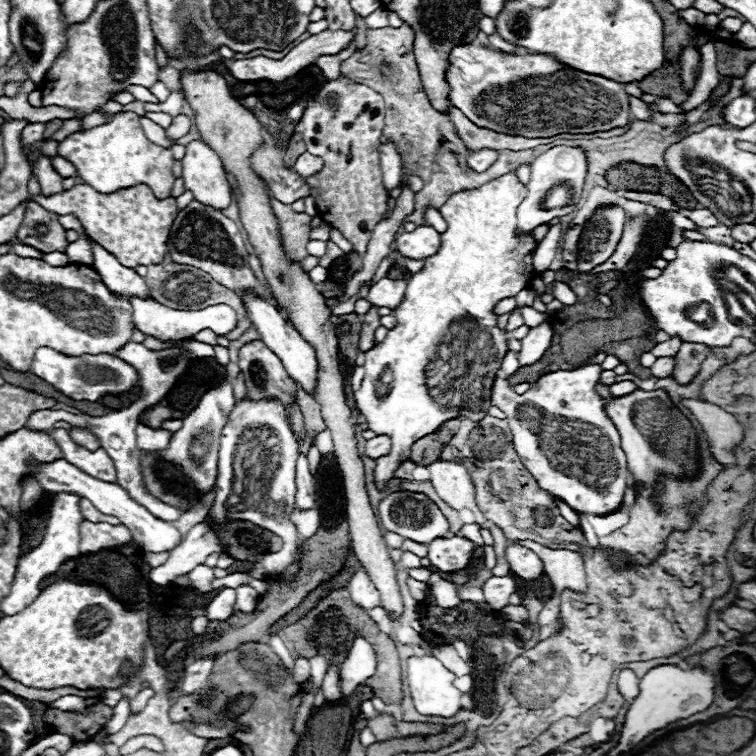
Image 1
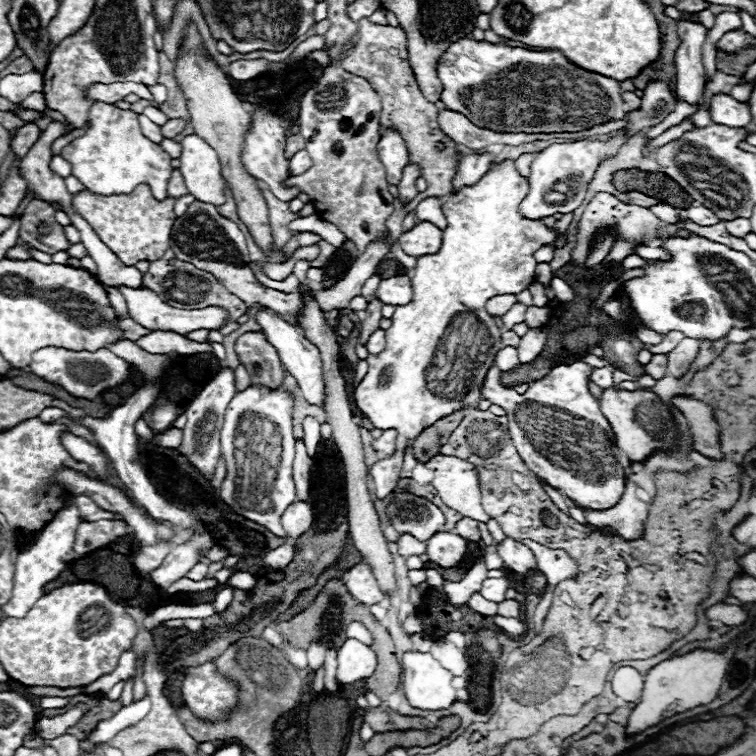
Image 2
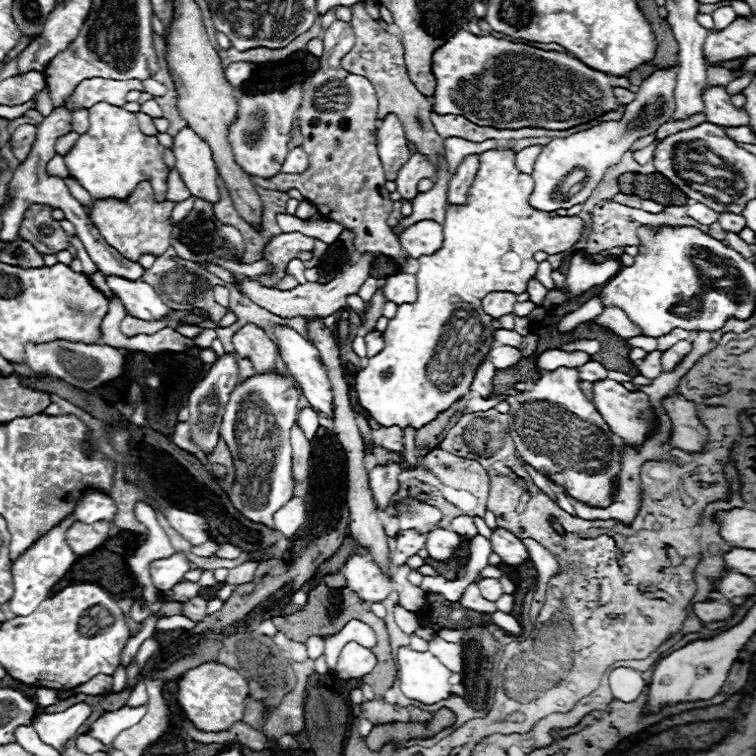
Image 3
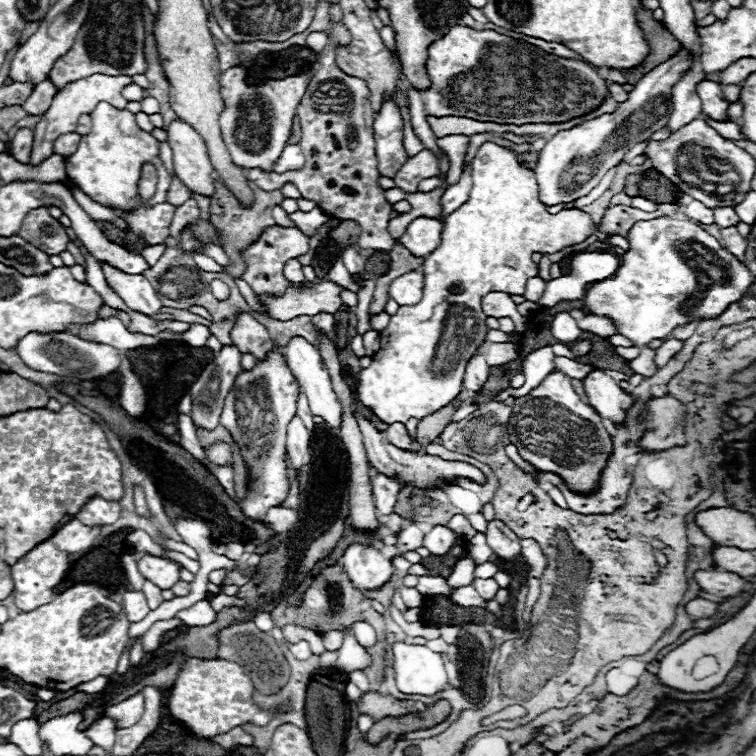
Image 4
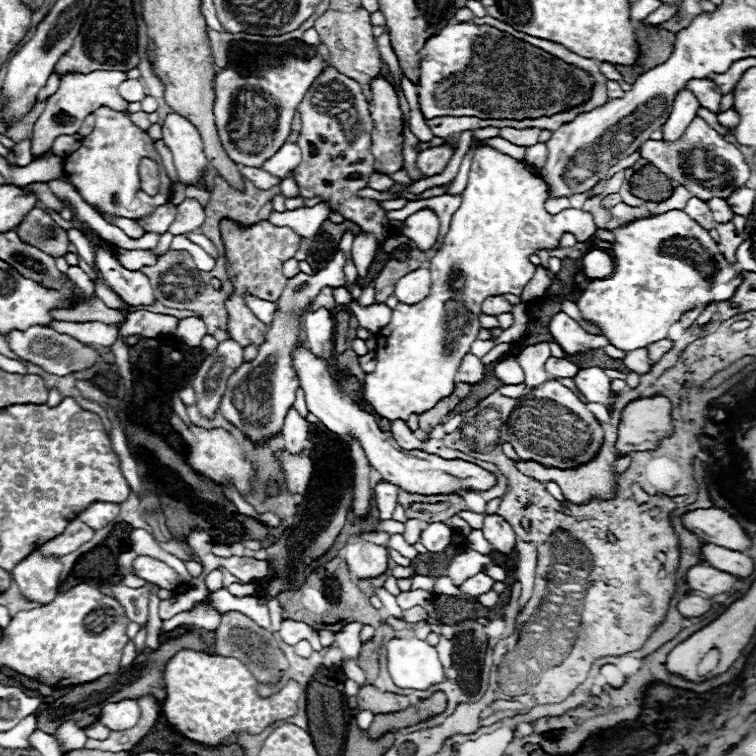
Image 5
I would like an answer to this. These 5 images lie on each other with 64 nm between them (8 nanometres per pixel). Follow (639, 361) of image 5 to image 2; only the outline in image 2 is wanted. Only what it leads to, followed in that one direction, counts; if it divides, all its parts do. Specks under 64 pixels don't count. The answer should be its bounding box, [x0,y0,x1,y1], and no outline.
[644,354,668,380]

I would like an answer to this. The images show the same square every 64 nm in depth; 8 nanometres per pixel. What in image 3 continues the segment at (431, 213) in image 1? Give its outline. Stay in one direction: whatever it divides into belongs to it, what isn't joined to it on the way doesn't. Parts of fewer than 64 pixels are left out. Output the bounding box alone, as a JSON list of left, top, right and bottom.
[392,164,450,234]

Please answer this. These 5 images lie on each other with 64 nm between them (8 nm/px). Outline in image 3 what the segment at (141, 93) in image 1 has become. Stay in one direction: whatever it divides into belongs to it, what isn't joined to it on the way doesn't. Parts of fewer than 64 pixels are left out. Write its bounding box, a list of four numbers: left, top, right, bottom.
[70,78,144,108]

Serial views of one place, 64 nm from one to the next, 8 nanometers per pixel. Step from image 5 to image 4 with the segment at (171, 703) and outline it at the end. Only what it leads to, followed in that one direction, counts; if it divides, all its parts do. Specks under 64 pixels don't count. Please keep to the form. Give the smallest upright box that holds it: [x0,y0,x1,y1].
[168,658,270,738]

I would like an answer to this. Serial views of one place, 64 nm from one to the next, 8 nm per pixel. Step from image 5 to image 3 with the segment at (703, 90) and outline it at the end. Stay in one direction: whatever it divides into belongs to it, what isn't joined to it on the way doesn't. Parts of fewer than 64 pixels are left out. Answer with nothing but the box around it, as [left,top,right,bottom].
[704,88,748,126]

